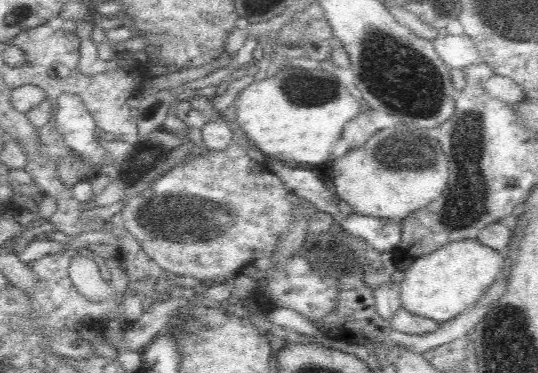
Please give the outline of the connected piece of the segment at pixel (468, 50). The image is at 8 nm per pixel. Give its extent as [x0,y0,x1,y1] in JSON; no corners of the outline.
[434,36,479,69]

